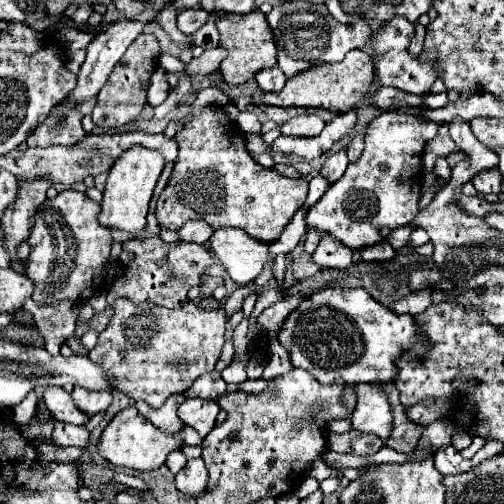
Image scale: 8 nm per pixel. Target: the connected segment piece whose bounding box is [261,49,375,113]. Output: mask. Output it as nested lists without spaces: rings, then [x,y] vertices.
[[[355,49],[347,53],[347,57],[341,63],[317,65],[305,73],[299,73],[297,77],[285,83],[281,93],[263,93],[261,103],[275,107],[321,107],[333,113],[345,113],[369,101],[367,95],[373,93],[373,83],[375,83],[375,67],[371,55],[363,49]]]

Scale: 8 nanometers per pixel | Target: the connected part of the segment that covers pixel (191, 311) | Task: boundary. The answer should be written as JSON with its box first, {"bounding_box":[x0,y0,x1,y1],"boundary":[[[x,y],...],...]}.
{"bounding_box":[87,299,225,407],"boundary":[[[117,299],[113,303],[113,315],[107,327],[99,333],[97,345],[93,347],[93,351],[89,351],[87,357],[103,367],[105,375],[113,379],[115,387],[121,393],[125,393],[135,401],[141,399],[149,407],[159,407],[169,395],[185,393],[195,379],[199,379],[203,373],[213,371],[221,355],[223,343],[225,343],[225,313],[221,309],[203,311],[195,303],[187,301],[187,305],[183,305],[179,311],[171,311],[159,305],[151,305],[149,301],[143,301],[135,307],[135,303],[131,301]]]}

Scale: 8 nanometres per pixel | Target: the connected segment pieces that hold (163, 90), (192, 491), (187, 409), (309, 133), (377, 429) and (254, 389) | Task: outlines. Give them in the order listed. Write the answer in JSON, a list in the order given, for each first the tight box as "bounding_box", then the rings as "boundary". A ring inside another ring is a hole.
[{"bounding_box":[147,67,169,107],"boundary":[[[159,67],[153,71],[153,75],[151,75],[151,85],[149,85],[149,89],[147,89],[147,103],[151,105],[151,107],[157,107],[157,105],[161,105],[165,99],[167,99],[167,95],[169,95],[169,83],[167,83],[167,77],[165,77],[165,71],[161,71]]]},{"bounding_box":[175,457,207,499],"boundary":[[[199,457],[189,459],[185,469],[175,475],[175,485],[183,495],[193,499],[199,497],[199,493],[203,493],[207,487],[207,469],[203,467],[203,461],[199,461]]]},{"bounding_box":[177,397,219,437],"boundary":[[[193,397],[193,399],[187,399],[185,403],[181,403],[177,413],[185,425],[193,427],[201,437],[205,437],[215,427],[219,405],[215,401]]]},{"bounding_box":[281,115,325,137],"boundary":[[[297,115],[285,125],[281,125],[281,133],[289,137],[315,137],[325,127],[319,115]]]},{"bounding_box":[351,385,391,441],"boundary":[[[357,385],[359,403],[351,415],[351,429],[363,433],[375,433],[387,441],[391,431],[391,409],[381,389],[375,385]]]},{"bounding_box":[241,379,269,393],"boundary":[[[265,379],[245,381],[245,383],[241,383],[241,389],[243,389],[245,393],[259,393],[259,391],[267,391],[267,389],[269,389],[269,381],[265,381]]]}]

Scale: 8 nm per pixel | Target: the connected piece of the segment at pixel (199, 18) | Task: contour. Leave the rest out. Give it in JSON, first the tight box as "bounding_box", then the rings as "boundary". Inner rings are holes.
{"bounding_box":[177,7,207,35],"boundary":[[[201,7],[197,9],[185,9],[177,15],[177,27],[179,31],[183,31],[185,35],[193,35],[197,29],[201,29],[207,21],[207,11],[203,11]]]}

